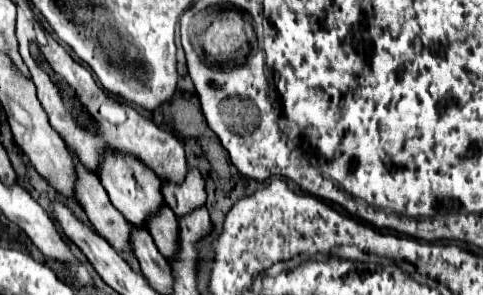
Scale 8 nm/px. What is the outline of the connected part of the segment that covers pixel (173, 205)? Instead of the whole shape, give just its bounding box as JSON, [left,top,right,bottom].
[163,170,205,218]

